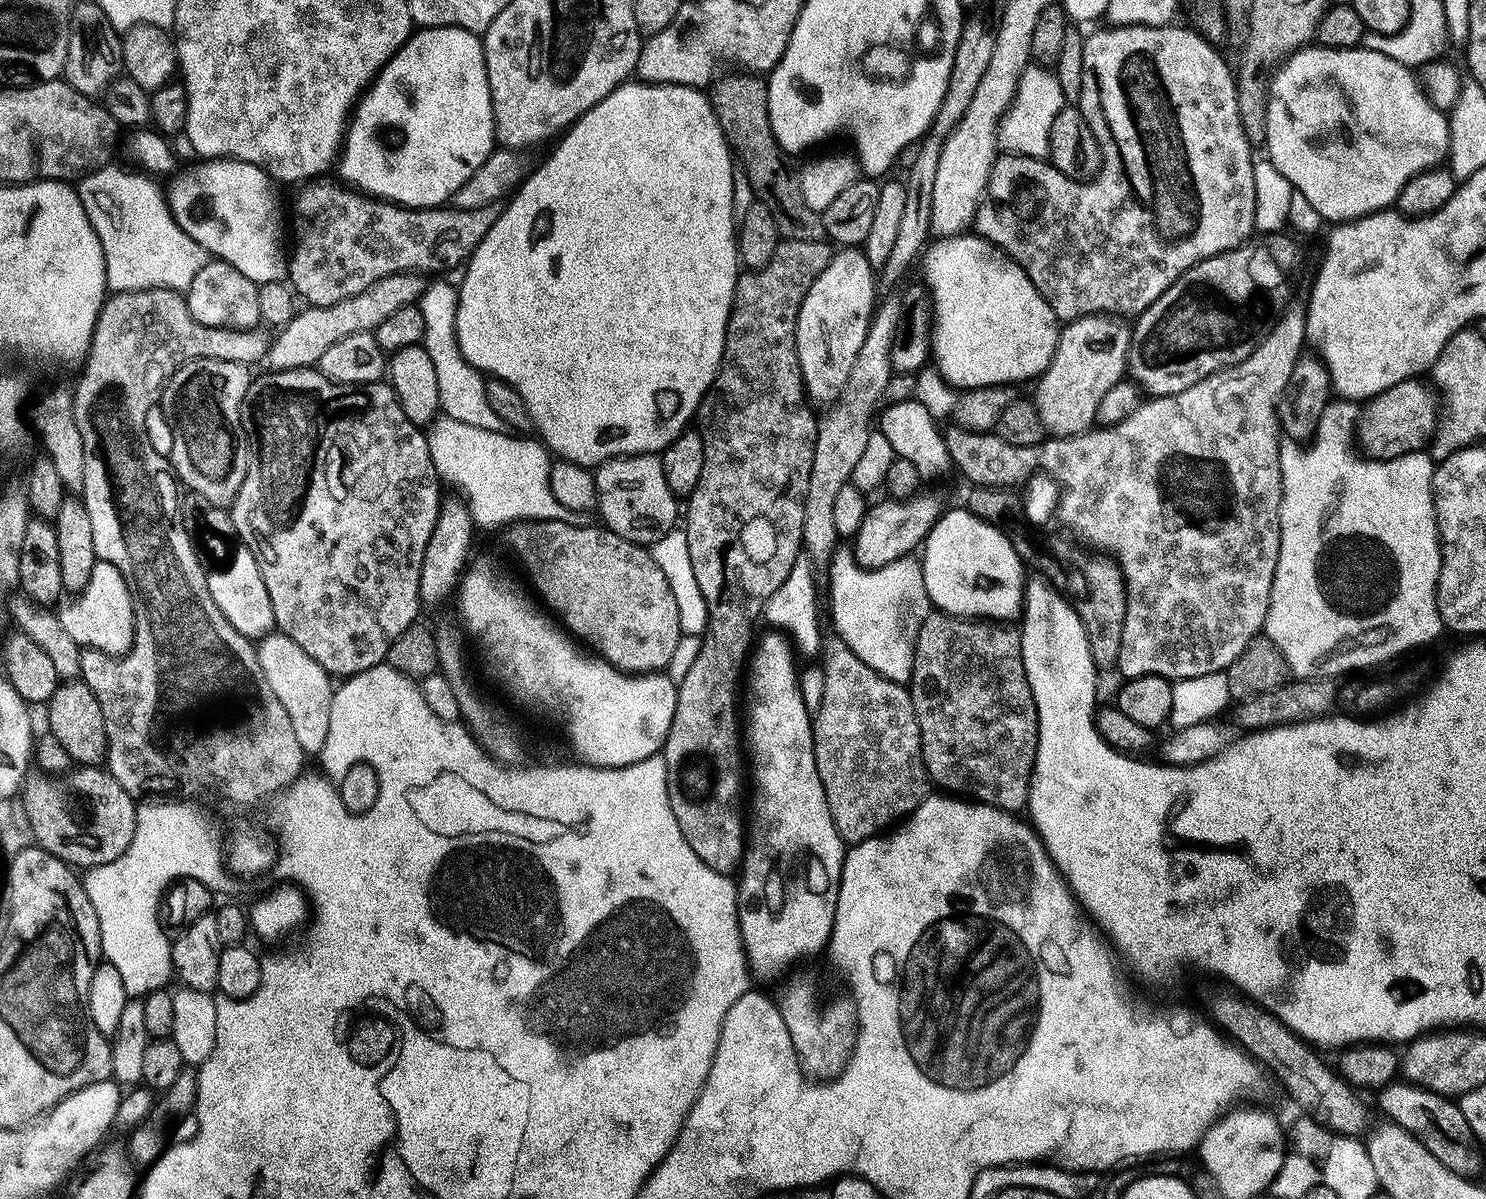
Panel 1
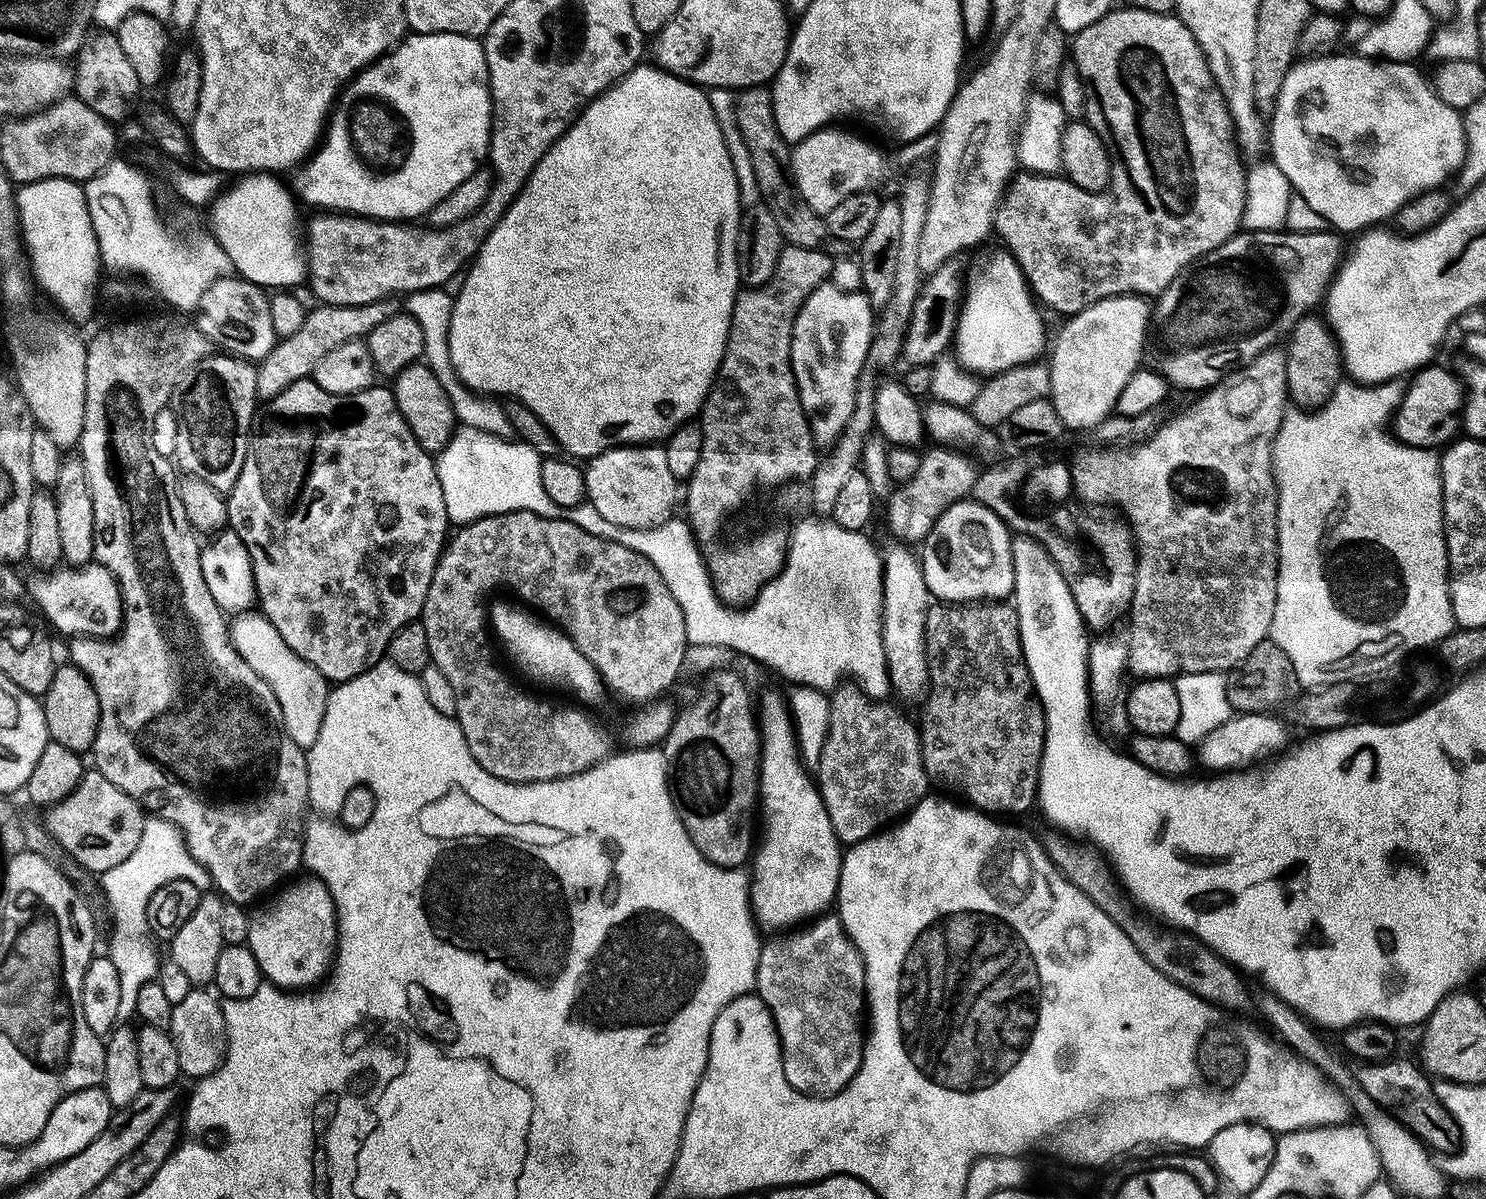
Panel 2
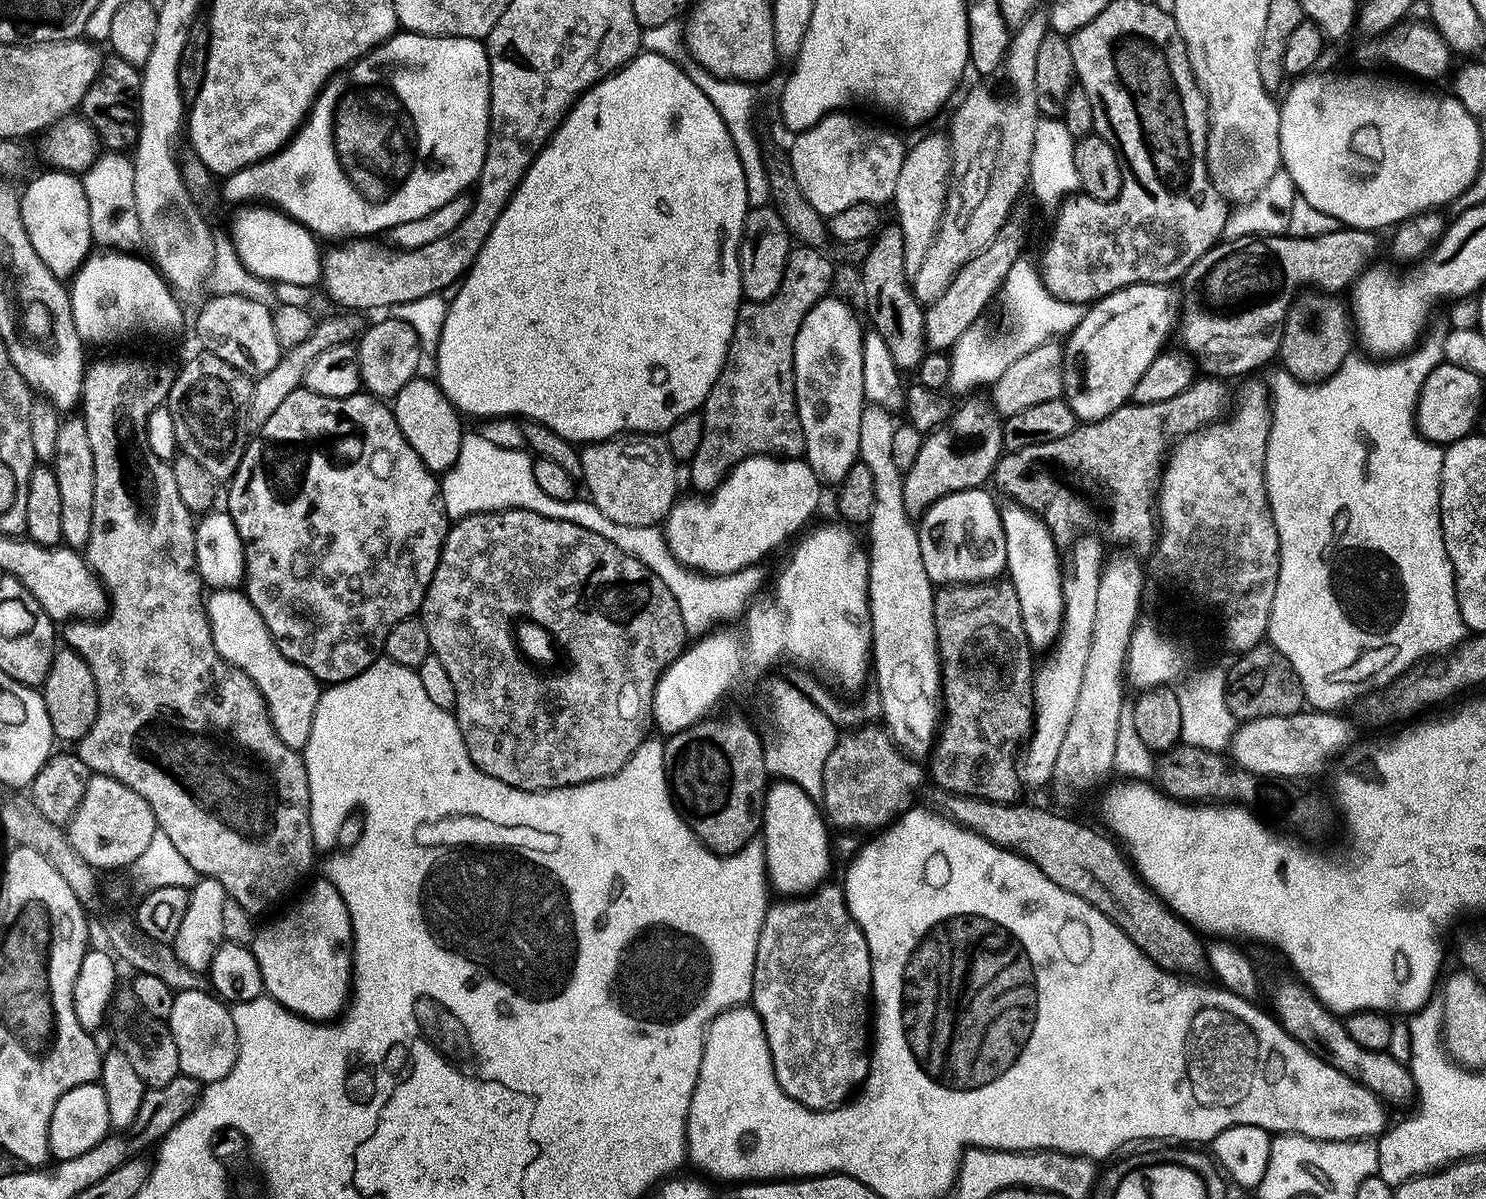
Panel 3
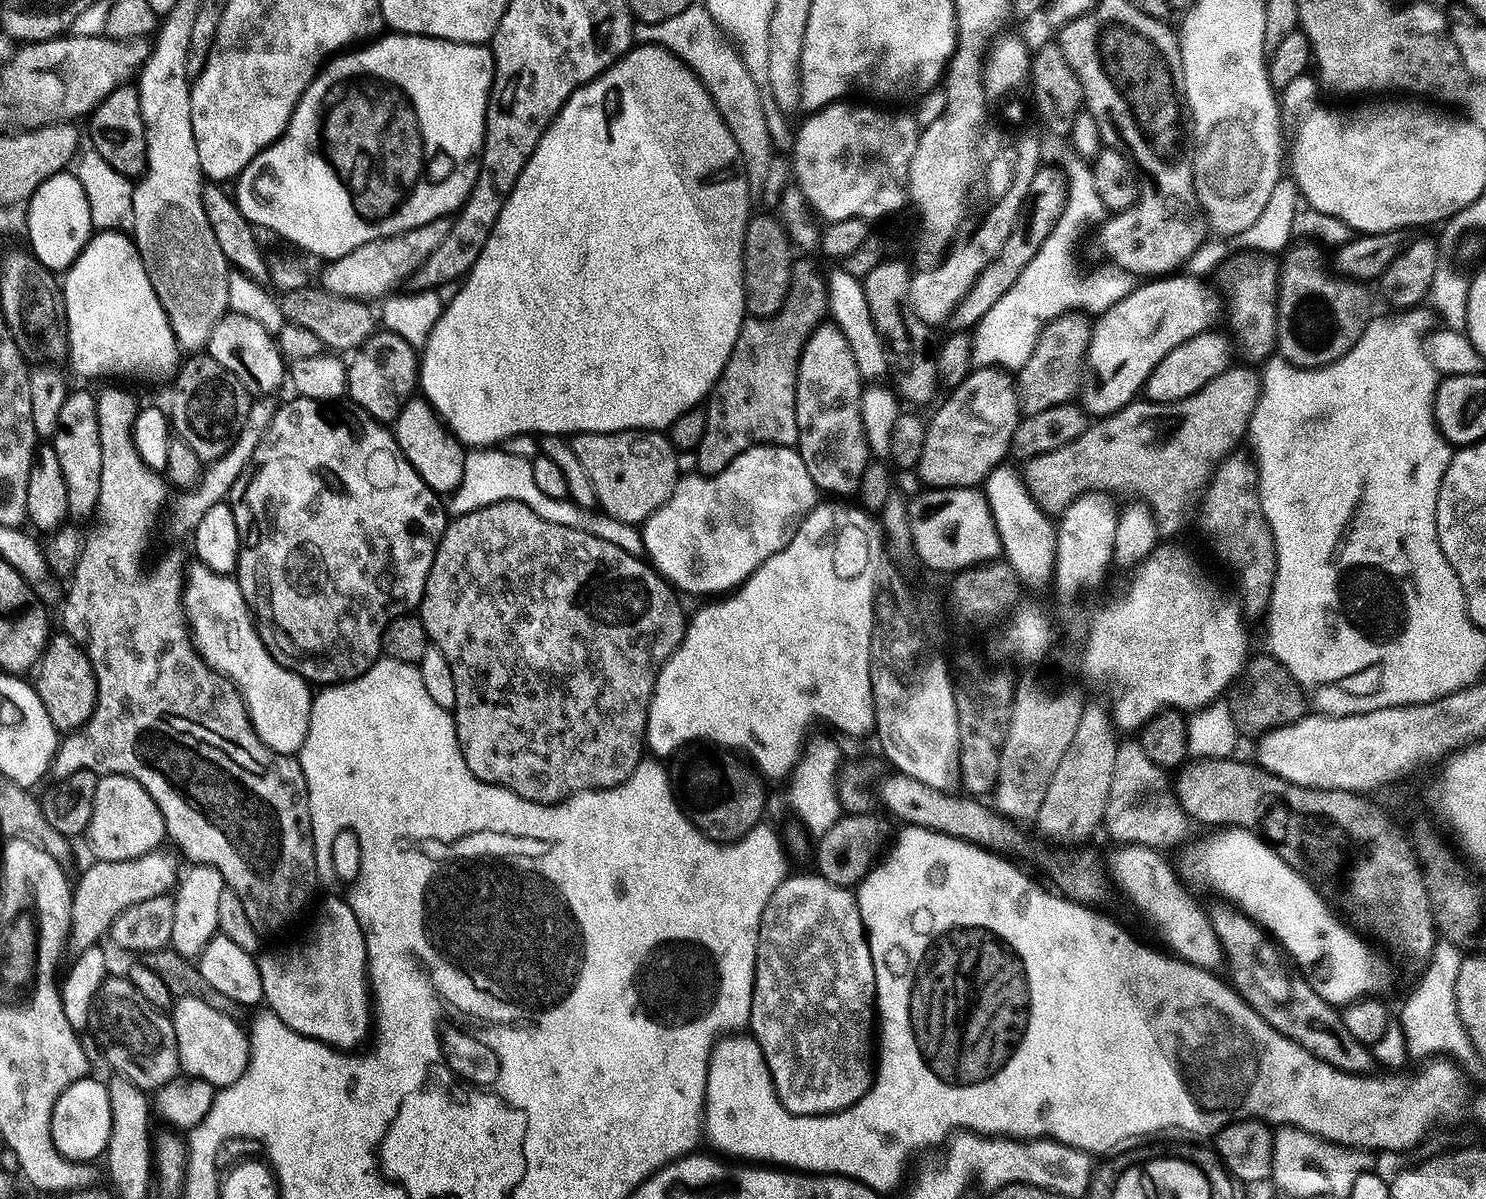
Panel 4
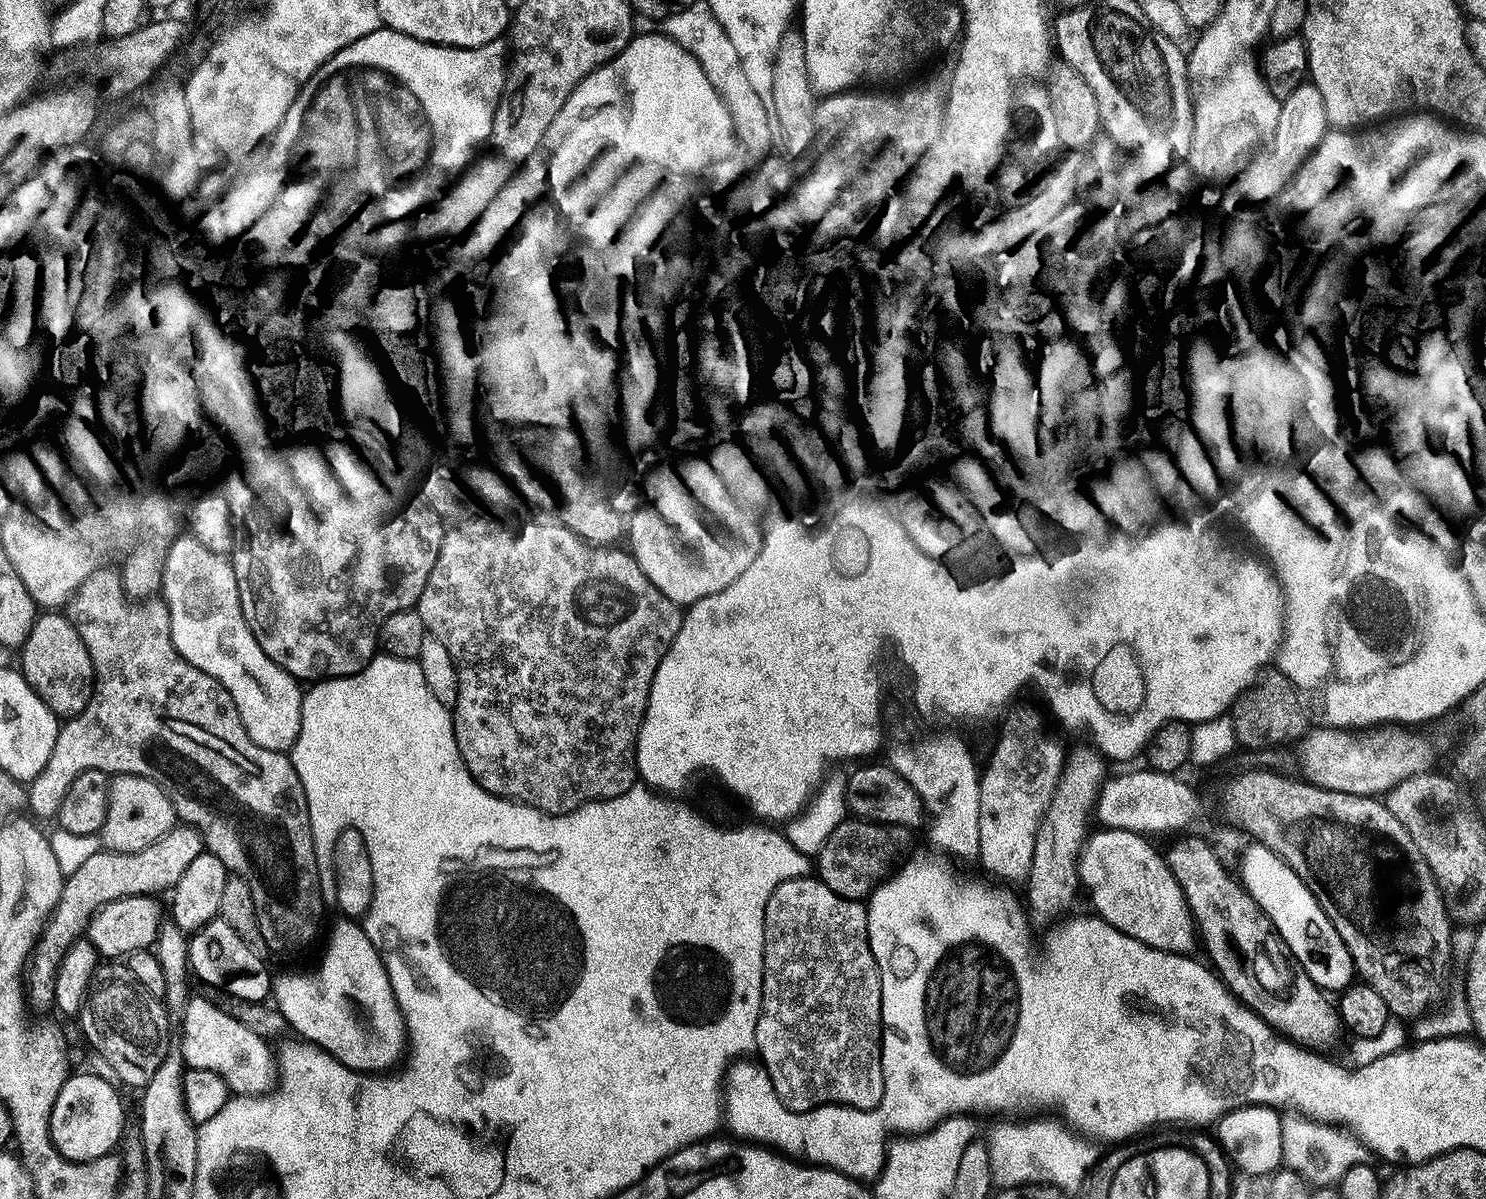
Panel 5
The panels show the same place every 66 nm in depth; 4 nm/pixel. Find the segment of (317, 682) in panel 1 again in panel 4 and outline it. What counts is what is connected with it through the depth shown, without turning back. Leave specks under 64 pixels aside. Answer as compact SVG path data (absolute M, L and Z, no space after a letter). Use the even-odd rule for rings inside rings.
M199 562L189 563L184 577L184 613L188 616L188 627L194 637L196 651L213 670L221 672L235 684L248 708L248 717L260 741L278 754L296 756L306 742L314 692L307 680L302 679L296 672L291 672L289 668L283 668L269 654L268 647L260 641L260 635L256 633L254 617L248 610L239 584L231 575L210 570Z

